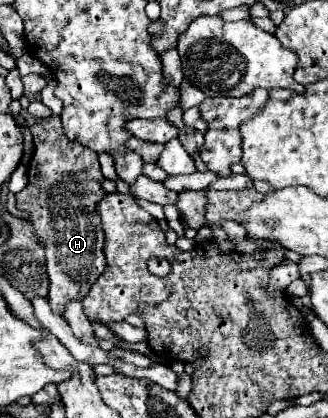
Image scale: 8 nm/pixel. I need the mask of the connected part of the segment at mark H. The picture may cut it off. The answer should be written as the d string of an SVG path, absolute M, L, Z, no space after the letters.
M21 109L31 127L35 153L29 163L29 183L17 193L17 209L29 213L29 223L47 253L49 273L49 303L57 315L63 315L63 305L73 297L85 297L91 285L105 271L103 229L95 209L103 199L101 167L97 153L70 141L63 132L60 116L35 119L27 109Z

